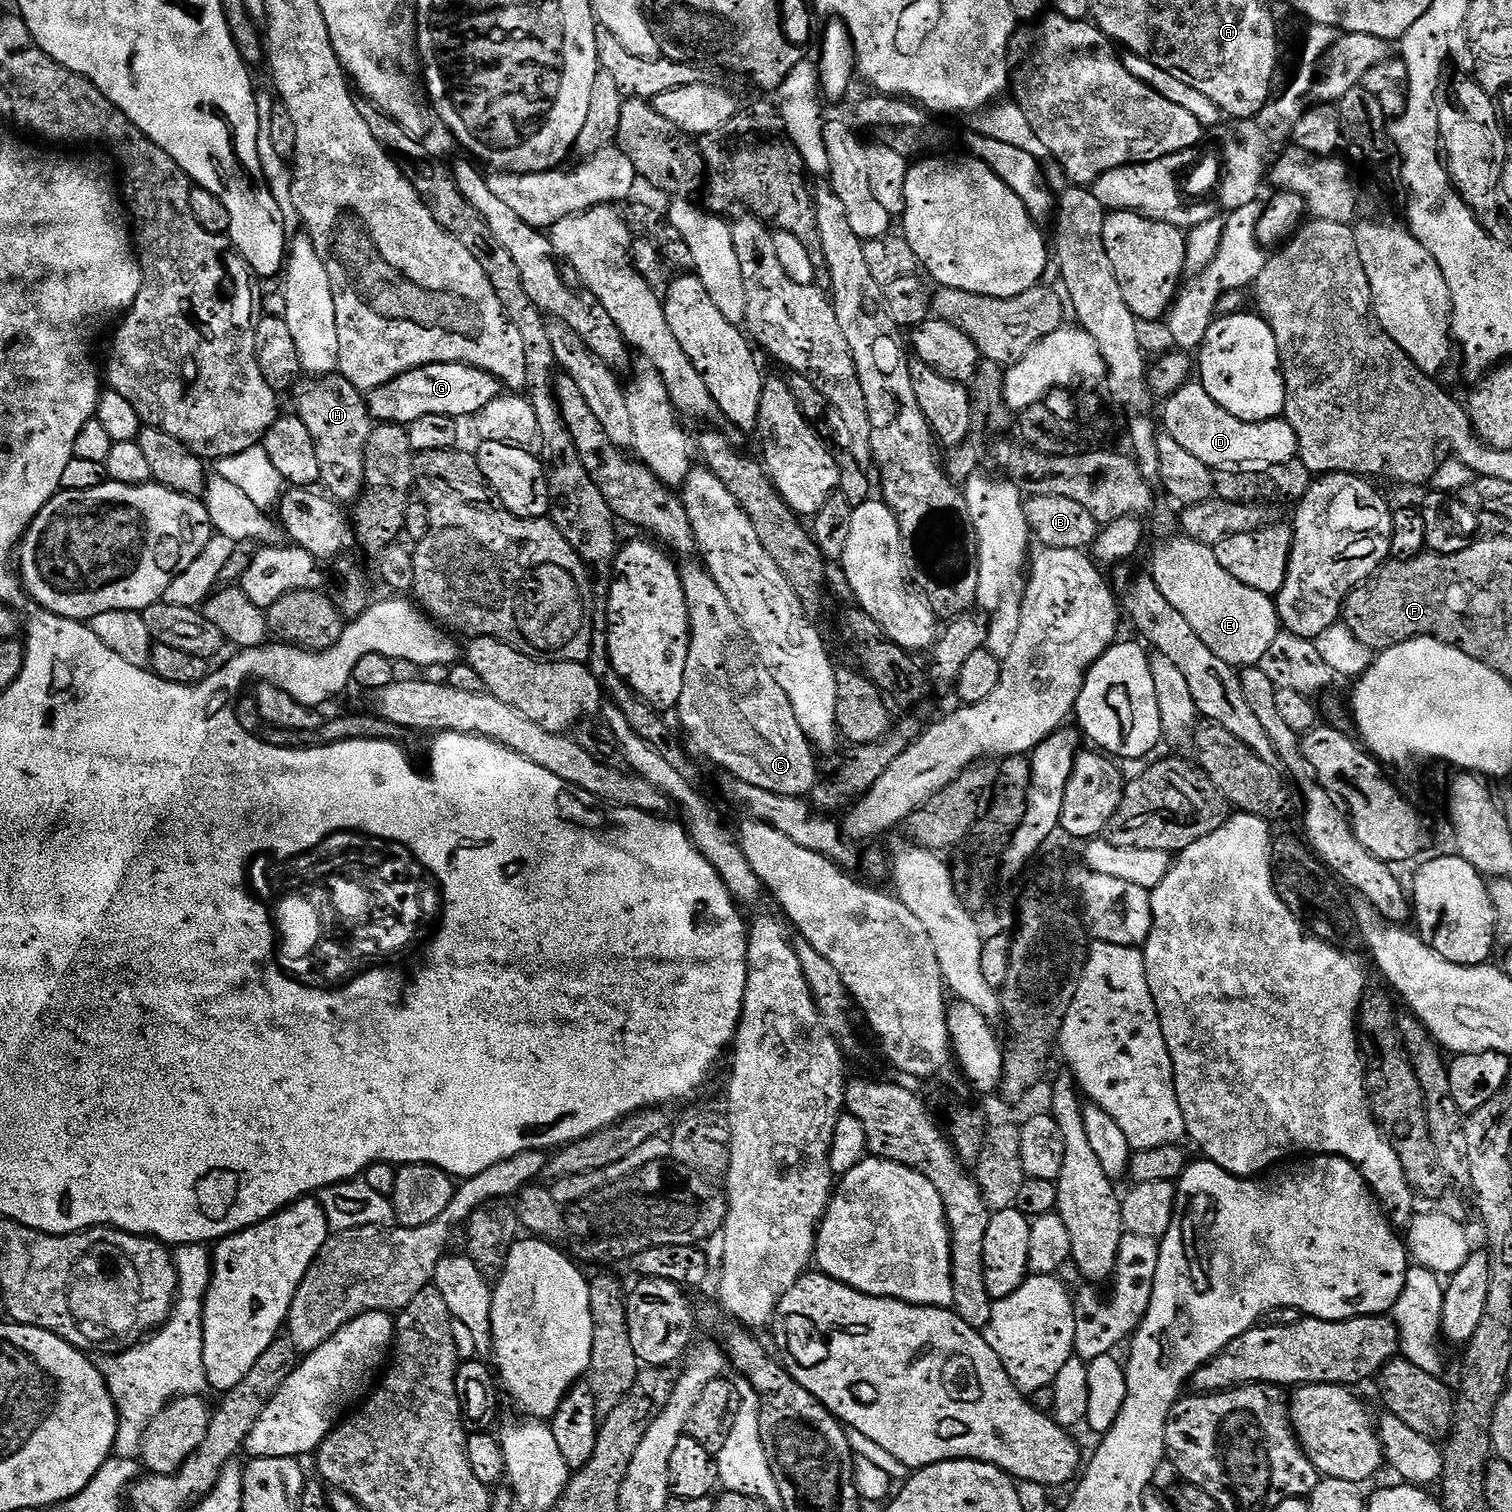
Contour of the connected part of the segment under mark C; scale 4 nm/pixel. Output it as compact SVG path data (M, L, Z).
M684 562L679 570L690 618L679 727L688 731L691 747L724 768L720 770L727 775L774 794L807 797L818 783L817 753L802 726L798 726L786 690L766 670L738 614L730 610L726 594L703 563Z

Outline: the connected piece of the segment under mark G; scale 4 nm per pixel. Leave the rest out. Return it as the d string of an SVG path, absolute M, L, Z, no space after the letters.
M423 364L421 368L410 368L390 382L378 386L374 391L367 393L366 399L368 412L373 421L406 426L410 422L414 422L414 418L422 418L425 414L442 414L453 418L458 416L475 417L476 413L482 410L482 406L486 406L500 395L502 395L500 381L480 368L469 364Z

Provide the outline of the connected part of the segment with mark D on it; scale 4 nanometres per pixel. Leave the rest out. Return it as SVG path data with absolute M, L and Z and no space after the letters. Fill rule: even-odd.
M1198 382L1183 384L1163 404L1163 431L1174 438L1182 450L1194 454L1194 458L1208 468L1240 470L1245 466L1271 466L1297 459L1298 438L1287 420L1277 418L1257 424L1242 422L1234 418L1234 414L1226 414L1226 410L1222 410L1222 406L1218 406L1218 402L1214 402Z

